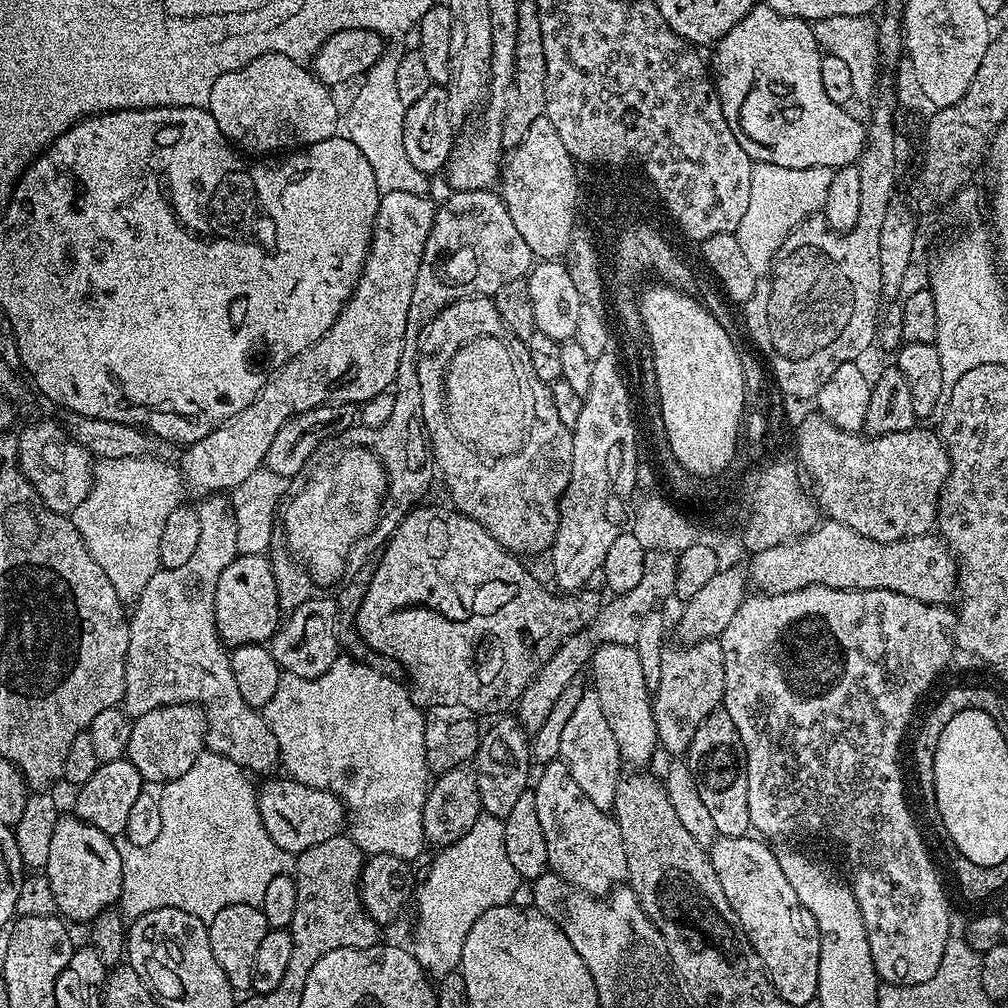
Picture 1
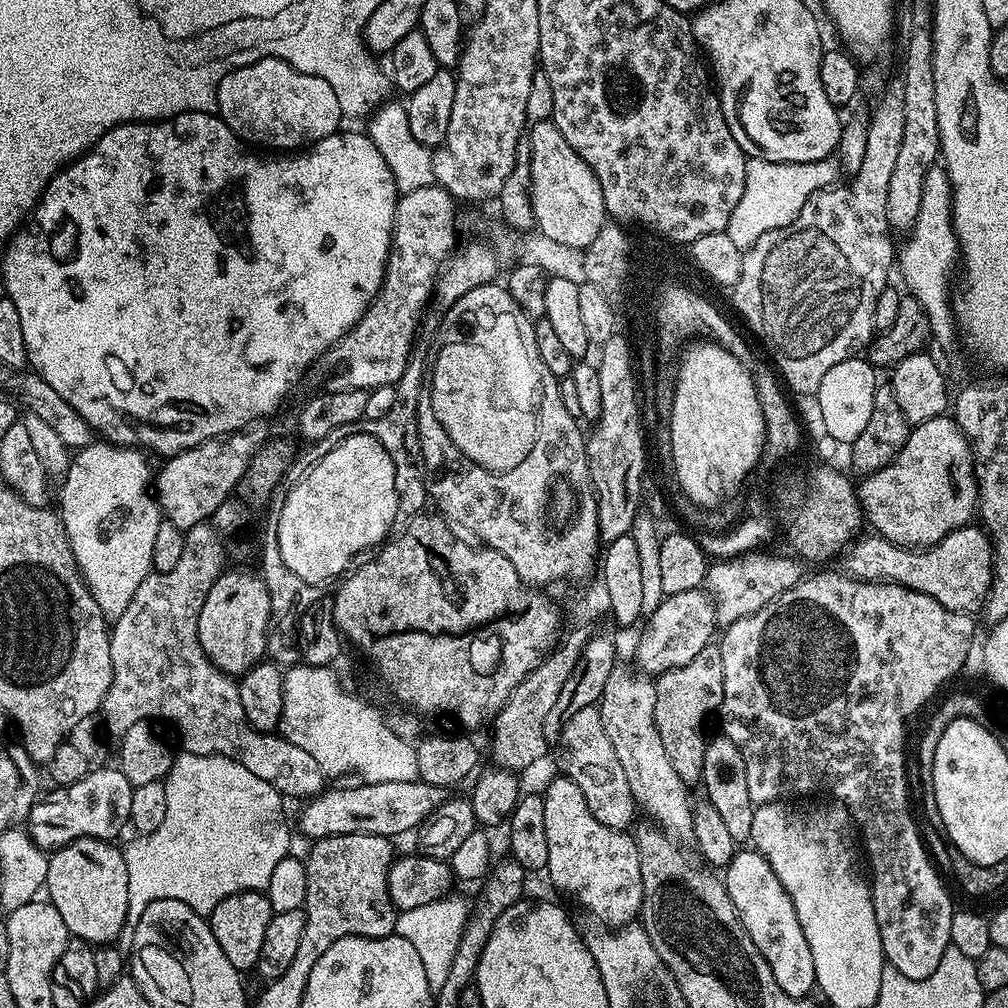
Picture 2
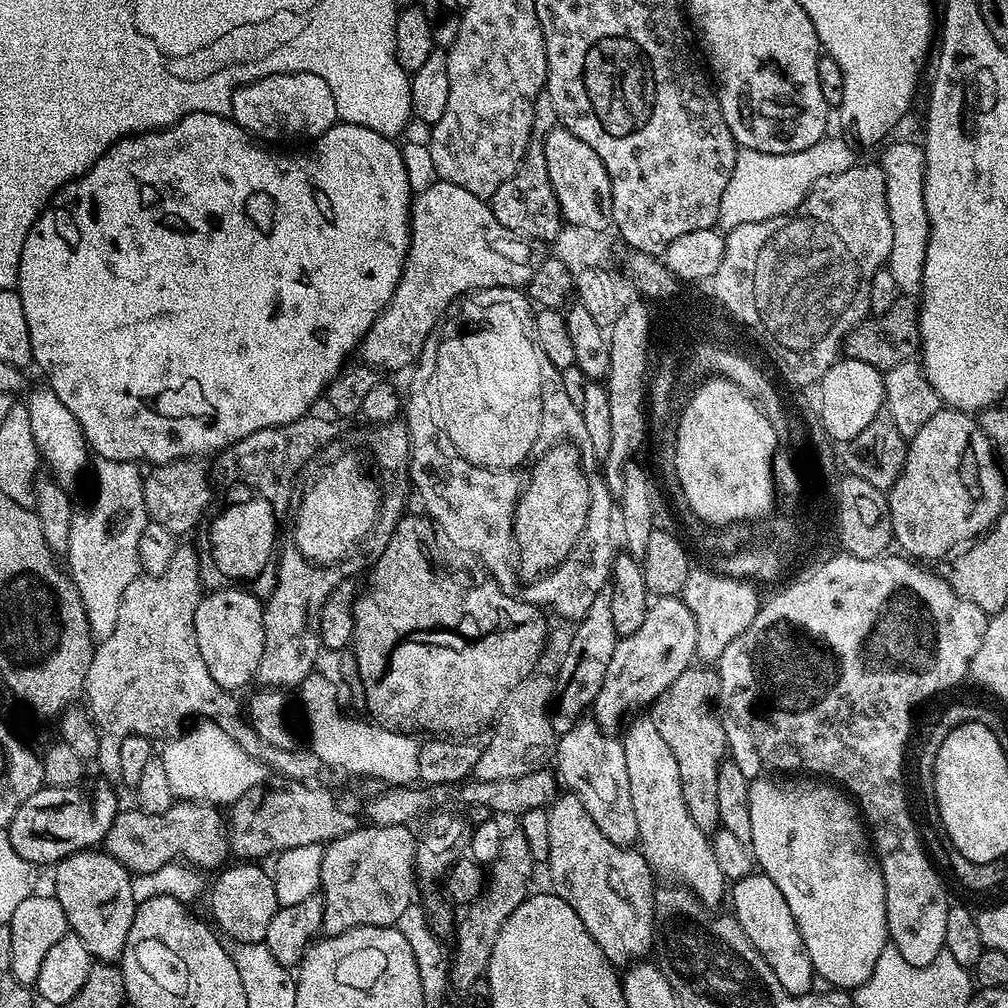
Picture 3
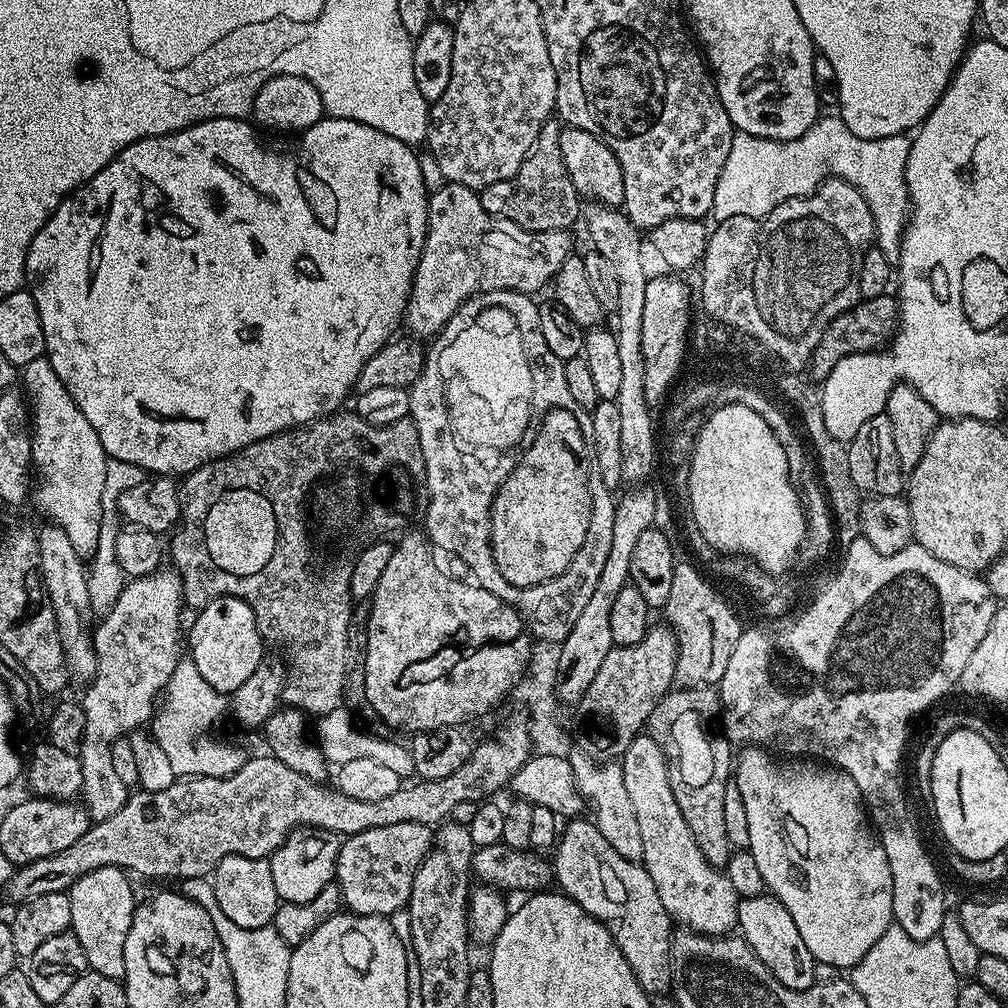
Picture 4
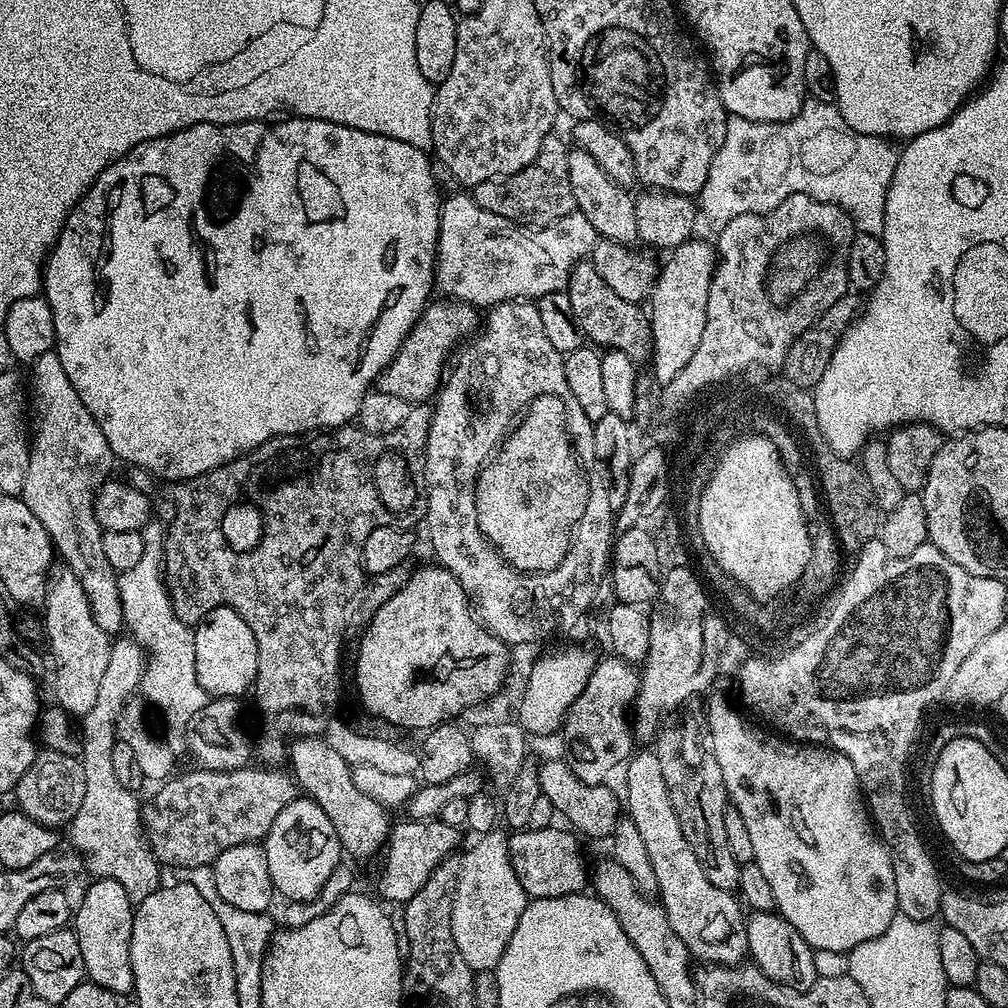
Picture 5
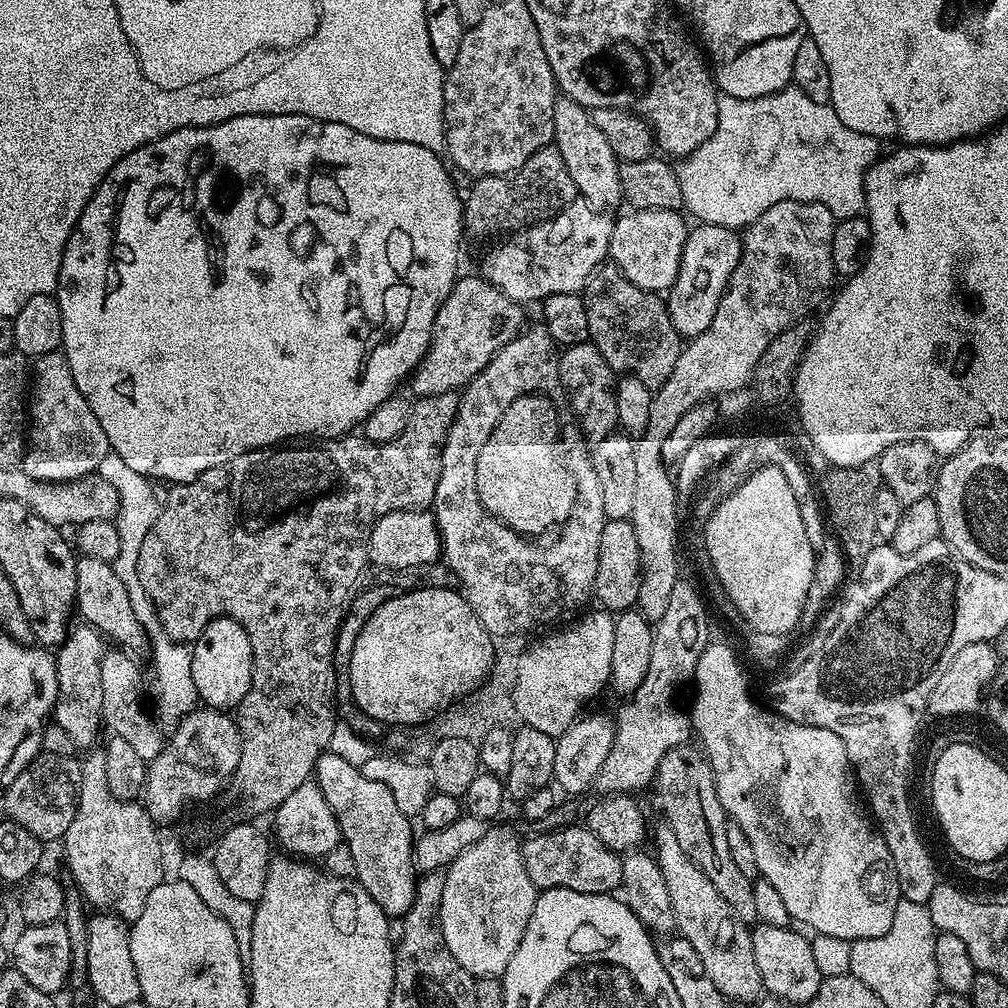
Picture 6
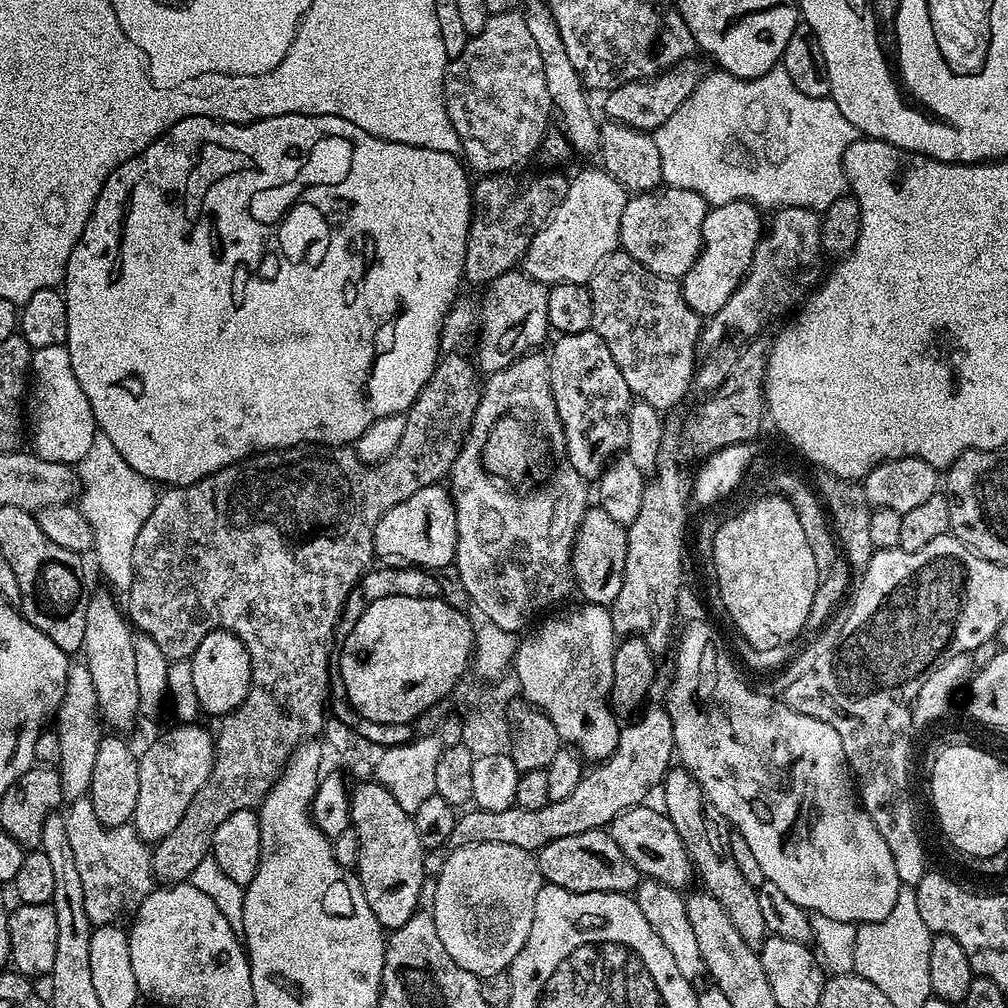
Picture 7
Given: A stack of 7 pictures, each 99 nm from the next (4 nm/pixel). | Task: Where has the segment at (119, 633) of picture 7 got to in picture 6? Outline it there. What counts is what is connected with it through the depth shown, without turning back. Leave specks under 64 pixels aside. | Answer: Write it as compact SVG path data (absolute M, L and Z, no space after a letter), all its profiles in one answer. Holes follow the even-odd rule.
M120 650L115 651L105 651L100 663L102 666L102 714L100 719L103 727L107 731L109 728L112 736L123 738L138 753L138 758L147 762L153 760L164 748L166 736L165 733L160 733L161 725L157 723L150 711L150 704L146 699L145 673L144 676L140 673L140 668L132 661L135 659L131 655ZM144 696L146 701L144 701ZM148 708L150 713L148 713ZM151 715L154 721L152 721Z

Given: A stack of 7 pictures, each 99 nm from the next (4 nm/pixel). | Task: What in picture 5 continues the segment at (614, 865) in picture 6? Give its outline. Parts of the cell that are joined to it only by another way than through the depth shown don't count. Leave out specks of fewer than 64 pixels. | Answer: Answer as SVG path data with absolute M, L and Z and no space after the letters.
M527 827L513 831L507 837L509 858L513 864L514 874L517 875L522 889L531 899L575 896L589 887L590 864L588 868L587 862L584 861L584 852L579 844L581 841L567 827L564 828Z

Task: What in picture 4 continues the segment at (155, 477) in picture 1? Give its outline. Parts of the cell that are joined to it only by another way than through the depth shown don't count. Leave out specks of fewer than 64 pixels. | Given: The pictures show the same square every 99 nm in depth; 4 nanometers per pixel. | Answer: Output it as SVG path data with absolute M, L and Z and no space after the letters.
M110 458L106 468L106 482L103 486L103 518L99 531L98 550L90 558L88 564L87 590L90 593L91 608L95 615L105 616L112 611L118 594L124 588L126 577L117 561L117 534L122 526L122 518L119 514L119 501L122 493L128 492L134 486L138 486L146 478L146 473L138 466L130 462L122 462L121 459Z

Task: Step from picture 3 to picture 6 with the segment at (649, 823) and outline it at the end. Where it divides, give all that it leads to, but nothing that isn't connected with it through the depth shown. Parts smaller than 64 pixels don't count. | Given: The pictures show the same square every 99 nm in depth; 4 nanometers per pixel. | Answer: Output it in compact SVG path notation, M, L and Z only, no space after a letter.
M660 822L660 825L654 828L654 836L655 832L654 855L658 866L662 866L662 875L666 877L666 886L670 893L670 906L674 906L676 932L684 937L687 947L693 953L696 951L700 955L701 965L699 964L699 967L704 975L710 978L710 982L714 982L714 986L724 995L725 1000L729 1002L741 1000L742 1003L751 1005L765 995L765 990L762 974L758 974L758 962L754 962L754 946L749 925L737 918L730 902L726 902L726 898L722 898L722 894L718 894L714 882L710 882L710 878L706 878L706 874L702 874L702 870L698 870L698 866L694 866L694 862L686 854L686 850L682 850L682 845L674 835L674 830L670 830L670 826L666 822Z

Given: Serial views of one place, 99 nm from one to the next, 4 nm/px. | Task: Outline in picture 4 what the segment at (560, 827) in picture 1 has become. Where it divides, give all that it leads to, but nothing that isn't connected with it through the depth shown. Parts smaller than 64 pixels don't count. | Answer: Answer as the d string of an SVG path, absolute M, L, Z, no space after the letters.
M572 818L563 825L559 833L554 855L550 863L554 869L554 880L559 891L569 896L586 914L590 914L596 920L602 921L612 932L616 940L618 950L630 962L630 970L638 978L644 991L649 994L664 994L672 986L672 963L670 962L670 950L672 949L672 938L674 935L674 921L669 916L666 906L662 906L662 898L658 898L658 890L654 890L654 882L650 874L644 869L643 863L622 858L606 838L602 838L602 830L596 828L595 823L588 818Z

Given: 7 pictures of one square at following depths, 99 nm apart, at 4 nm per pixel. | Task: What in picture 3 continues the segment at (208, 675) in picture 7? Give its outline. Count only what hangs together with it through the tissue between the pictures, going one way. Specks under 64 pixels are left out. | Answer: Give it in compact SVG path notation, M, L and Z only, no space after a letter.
M240 586L217 588L201 595L200 605L194 614L194 634L198 634L198 654L202 654L202 662L206 662L206 670L210 670L210 678L214 678L218 686L237 690L256 680L264 641L264 604L261 597Z

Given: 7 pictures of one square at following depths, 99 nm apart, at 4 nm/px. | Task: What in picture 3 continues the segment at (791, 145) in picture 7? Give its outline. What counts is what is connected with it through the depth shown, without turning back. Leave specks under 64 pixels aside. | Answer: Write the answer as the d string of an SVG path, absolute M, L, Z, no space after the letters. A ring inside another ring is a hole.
M825 138L814 142L814 146L806 150L790 154L762 154L758 150L740 148L736 153L730 182L726 182L726 190L722 190L719 227L724 230L737 228L793 212L818 178L838 174L857 163L858 156L852 153L853 145L844 140ZM904 140L901 144L892 144L884 152L882 159L884 179L888 181L888 210L890 222L894 226L894 246L890 246L887 268L894 274L894 282L898 282L901 293L916 294L921 291L924 278L924 259L928 245L928 215L924 201L924 149L919 143L911 144Z

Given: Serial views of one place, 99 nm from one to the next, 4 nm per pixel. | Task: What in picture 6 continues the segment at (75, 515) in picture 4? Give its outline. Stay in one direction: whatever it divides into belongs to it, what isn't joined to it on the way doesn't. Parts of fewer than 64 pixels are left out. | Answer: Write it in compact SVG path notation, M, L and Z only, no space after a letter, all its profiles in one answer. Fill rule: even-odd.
M63 351L35 357L34 367L30 372L30 403L26 412L30 417L30 431L26 436L22 467L27 476L62 484L66 480L80 480L84 476L91 476L99 469L102 458L106 458L110 451L108 439L106 434L102 434L102 426L98 426L98 418L94 418L94 410L90 410L90 402L86 402L86 398L82 398L78 391L74 374L70 374L70 366ZM80 556L76 561L76 577L78 586L76 587L76 608L79 619L83 623L93 627L100 633L101 637L109 641L117 640L121 649L129 653L137 654L149 647L150 636L145 625L134 618L134 606L130 606L130 594L126 594L126 586L118 579L118 574L112 569L111 564L102 562L102 558L90 558Z

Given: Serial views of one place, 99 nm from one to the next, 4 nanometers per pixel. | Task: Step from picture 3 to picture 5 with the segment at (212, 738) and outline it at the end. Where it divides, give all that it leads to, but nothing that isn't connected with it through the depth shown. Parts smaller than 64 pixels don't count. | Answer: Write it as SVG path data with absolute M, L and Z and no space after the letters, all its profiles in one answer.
M153 518L144 525L144 553L130 570L119 573L120 597L124 628L134 637L146 653L144 676L140 679L139 691L143 699L153 704L164 715L172 732L183 733L189 719L202 710L209 702L209 694L202 690L194 666L195 631L174 614L174 606L168 597L168 587L164 584L164 533L165 525Z

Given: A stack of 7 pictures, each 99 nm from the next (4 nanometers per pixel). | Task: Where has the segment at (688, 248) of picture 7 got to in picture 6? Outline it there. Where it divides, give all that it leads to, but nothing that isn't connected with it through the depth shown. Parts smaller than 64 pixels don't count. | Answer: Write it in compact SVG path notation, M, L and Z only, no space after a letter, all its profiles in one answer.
M638 208L628 210L625 216L617 215L610 234L608 260L634 286L647 292L667 293L674 278L678 278L682 250L690 231L689 221L680 214L675 208Z

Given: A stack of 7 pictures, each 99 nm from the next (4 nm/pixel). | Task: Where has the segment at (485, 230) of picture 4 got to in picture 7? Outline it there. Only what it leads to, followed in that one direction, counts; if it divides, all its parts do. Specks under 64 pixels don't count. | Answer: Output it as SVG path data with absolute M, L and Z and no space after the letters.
M595 167L569 179L566 198L562 198L548 225L538 230L526 250L522 271L540 284L588 284L601 262L620 248L622 210L626 210L630 193L603 167Z

